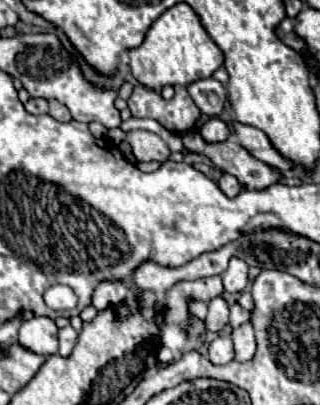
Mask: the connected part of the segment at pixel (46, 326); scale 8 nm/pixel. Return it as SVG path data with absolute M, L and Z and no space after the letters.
M50 318L24 320L20 326L18 342L36 354L56 354L58 352L58 326Z

